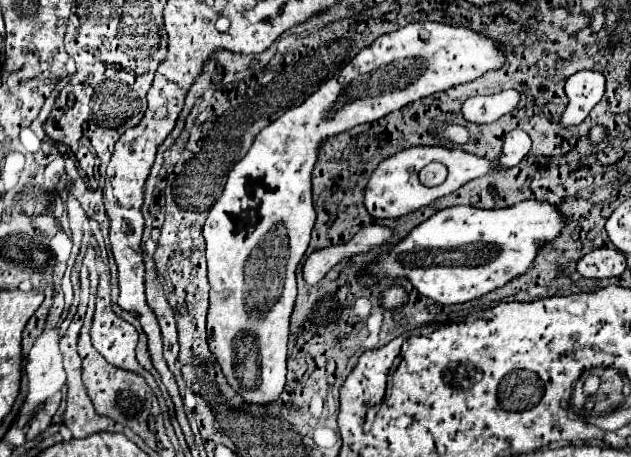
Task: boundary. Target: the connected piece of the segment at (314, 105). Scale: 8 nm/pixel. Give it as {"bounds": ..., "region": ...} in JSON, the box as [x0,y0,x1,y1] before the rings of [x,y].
{"bounds":[203,22,505,404],"region":[[[415,22],[415,24],[407,24],[405,28],[397,30],[397,32],[391,32],[391,34],[385,34],[381,38],[377,38],[369,48],[361,50],[349,64],[347,68],[341,70],[341,74],[337,78],[331,78],[327,80],[317,92],[313,92],[301,106],[297,108],[291,108],[287,110],[281,118],[277,118],[273,124],[269,124],[267,128],[263,128],[251,150],[247,152],[247,156],[243,160],[239,160],[233,170],[229,172],[229,178],[227,178],[227,184],[225,184],[225,190],[221,194],[221,198],[213,204],[213,208],[209,210],[209,216],[207,216],[207,222],[205,222],[205,228],[203,228],[203,236],[205,236],[205,242],[207,242],[207,270],[209,270],[209,284],[211,284],[211,308],[209,308],[209,314],[207,314],[207,334],[209,334],[209,348],[211,352],[215,354],[219,366],[223,368],[223,374],[227,376],[229,384],[239,392],[239,396],[243,396],[245,402],[251,402],[251,404],[269,404],[273,402],[275,398],[279,398],[279,394],[283,392],[285,388],[285,360],[287,360],[287,338],[289,338],[289,316],[291,316],[291,310],[293,310],[293,304],[295,304],[295,296],[297,296],[297,282],[295,282],[295,272],[297,272],[297,266],[301,264],[303,256],[305,256],[305,250],[309,246],[309,240],[311,240],[311,230],[313,230],[313,224],[315,224],[315,208],[313,208],[313,196],[311,196],[311,172],[315,168],[315,162],[317,162],[317,156],[319,156],[319,148],[323,146],[325,140],[337,136],[337,134],[343,134],[345,130],[351,130],[353,126],[359,126],[359,124],[373,124],[377,120],[381,120],[383,116],[395,112],[395,110],[401,110],[403,106],[419,100],[419,98],[425,98],[425,96],[431,96],[435,92],[441,92],[443,88],[451,88],[451,86],[457,86],[457,84],[465,84],[465,82],[471,82],[475,78],[479,78],[481,74],[493,70],[493,68],[499,68],[505,60],[505,54],[499,52],[499,44],[483,34],[477,34],[473,30],[467,30],[467,28],[457,28],[457,26],[447,26],[447,24],[439,24],[439,22]]]}

